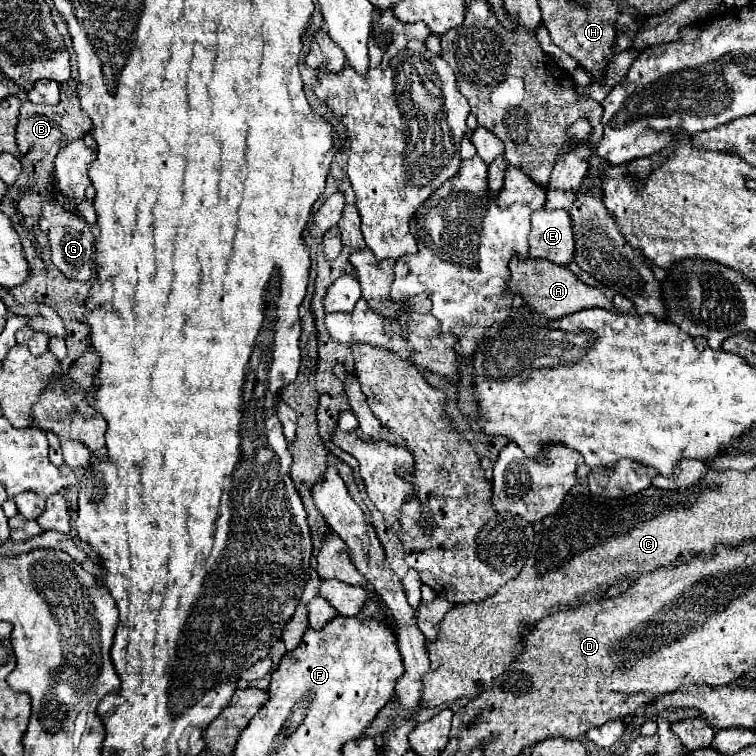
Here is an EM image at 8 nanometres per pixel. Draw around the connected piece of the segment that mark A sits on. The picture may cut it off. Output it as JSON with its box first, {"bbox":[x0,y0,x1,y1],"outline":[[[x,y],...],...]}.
{"bbox":[506,256,614,320],"outline":[[[512,256],[508,268],[510,268],[510,278],[506,282],[506,288],[510,290],[510,294],[520,296],[532,314],[542,314],[548,320],[556,320],[556,318],[574,314],[584,308],[614,310],[612,302],[598,288],[592,288],[592,286],[580,282],[566,266],[556,266],[550,260],[542,260],[542,258]]]}

